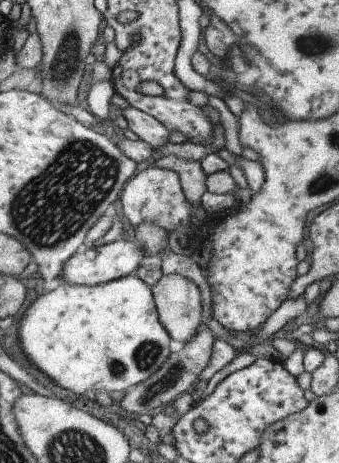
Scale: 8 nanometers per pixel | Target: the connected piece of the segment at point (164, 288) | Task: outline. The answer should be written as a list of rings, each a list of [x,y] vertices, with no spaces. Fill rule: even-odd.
[[[162,274],[151,292],[158,321],[168,337],[189,342],[202,321],[198,287],[182,275]]]

